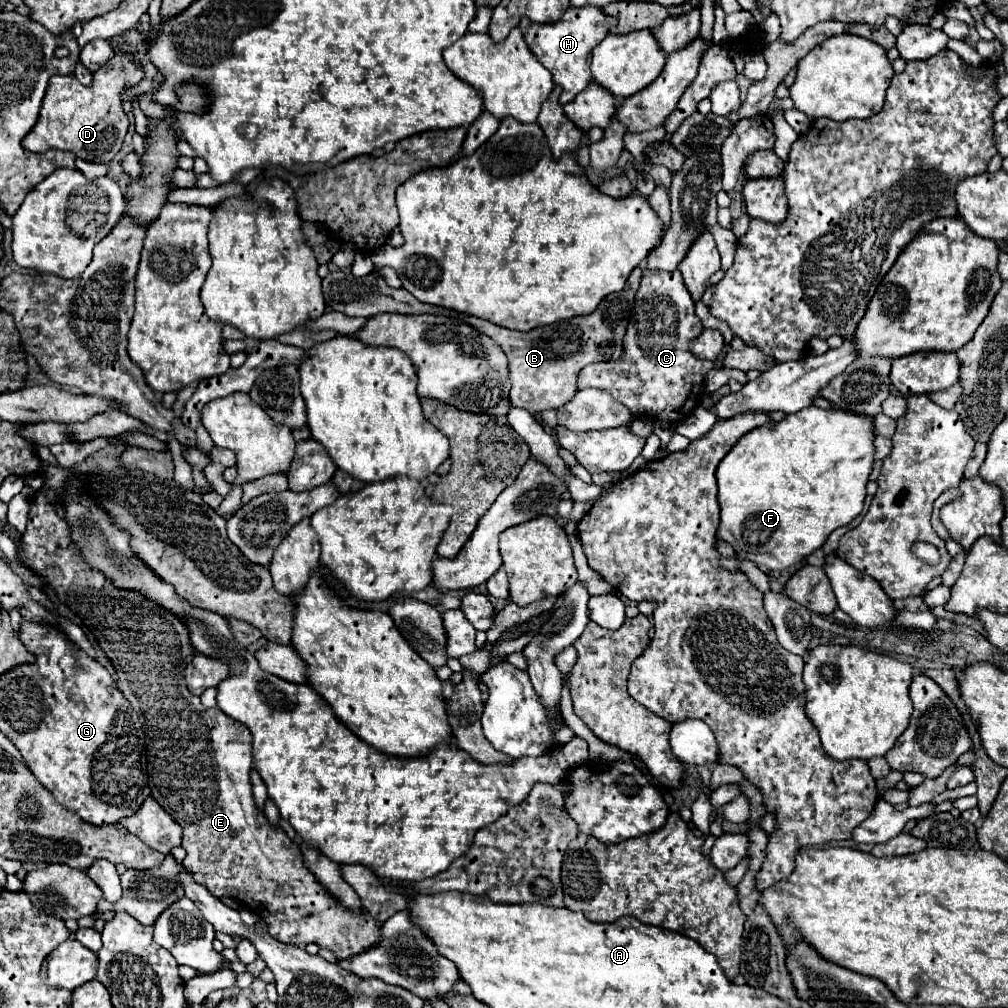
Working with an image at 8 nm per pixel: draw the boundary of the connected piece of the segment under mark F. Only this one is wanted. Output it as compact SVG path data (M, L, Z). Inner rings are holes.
M814 405L802 409L794 415L786 415L780 423L768 423L764 427L758 427L758 429L746 433L730 449L730 453L720 461L718 471L716 471L718 501L720 501L720 527L716 531L716 537L730 543L734 547L734 551L738 551L742 557L754 561L764 571L780 571L780 569L788 569L788 567L800 563L812 551L820 549L834 529L850 525L850 521L862 513L862 505L864 505L864 497L866 497L866 483L868 483L868 477L870 477L872 465L874 465L874 439L876 439L874 419L870 419L866 415L840 411L840 409L820 409Z

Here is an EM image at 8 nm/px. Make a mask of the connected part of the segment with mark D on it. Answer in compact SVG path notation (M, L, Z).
M124 53L110 57L110 61L94 73L90 87L82 87L74 75L50 77L38 123L22 141L24 149L32 153L62 149L74 155L116 155L130 125L126 111L122 109L120 95L142 79L144 69L134 61L132 55Z

